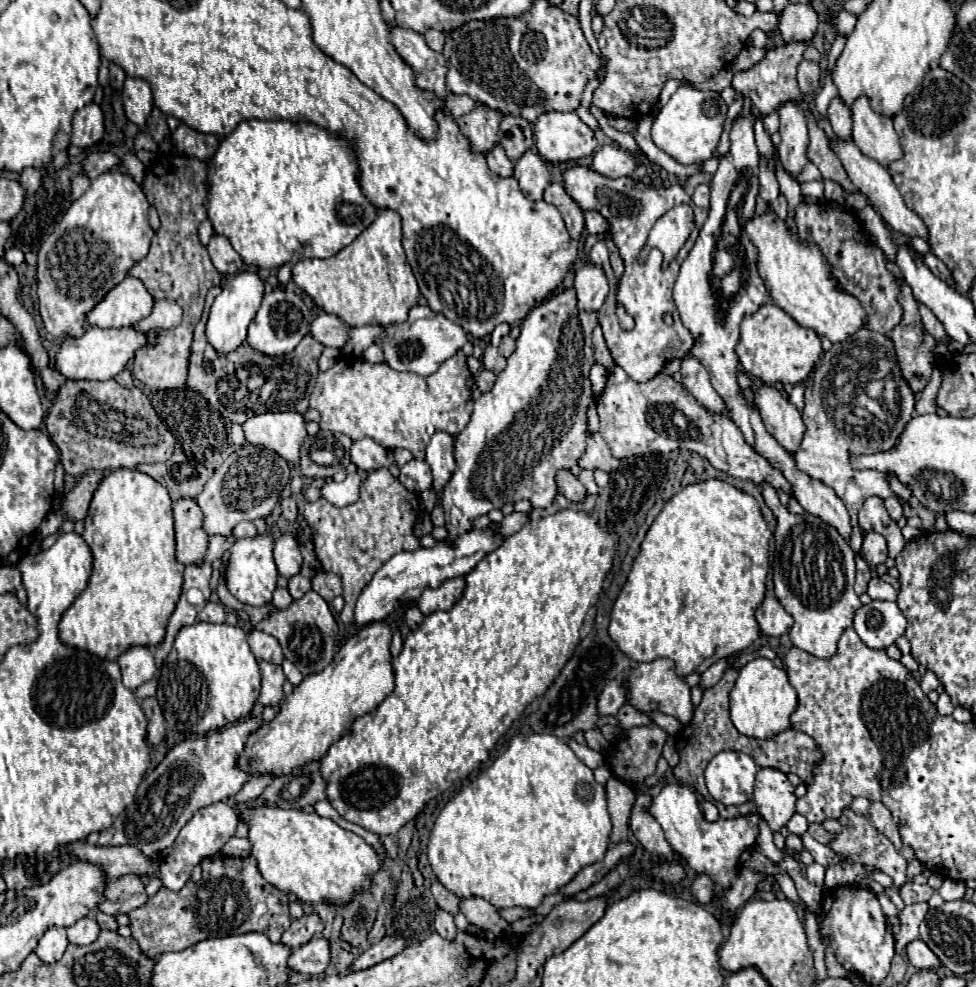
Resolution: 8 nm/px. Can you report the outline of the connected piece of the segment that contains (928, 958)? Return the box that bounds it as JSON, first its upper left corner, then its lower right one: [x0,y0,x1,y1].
[906,940,940,970]

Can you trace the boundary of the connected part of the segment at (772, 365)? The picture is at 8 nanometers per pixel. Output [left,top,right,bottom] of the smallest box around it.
[736,302,822,384]

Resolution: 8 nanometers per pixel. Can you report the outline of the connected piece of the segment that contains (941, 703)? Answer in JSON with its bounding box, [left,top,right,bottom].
[936,692,954,716]

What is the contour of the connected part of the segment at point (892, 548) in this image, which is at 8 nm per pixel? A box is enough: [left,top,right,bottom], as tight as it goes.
[858,496,906,558]

